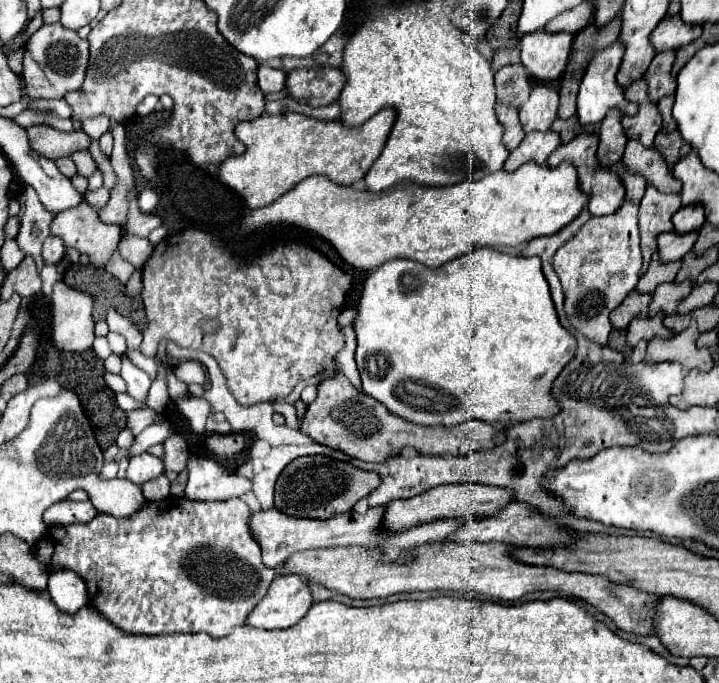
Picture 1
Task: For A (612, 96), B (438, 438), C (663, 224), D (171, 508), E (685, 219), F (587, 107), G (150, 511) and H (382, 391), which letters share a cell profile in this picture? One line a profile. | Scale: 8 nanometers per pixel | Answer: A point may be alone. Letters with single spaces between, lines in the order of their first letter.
A F
B
C
D G
E
H

